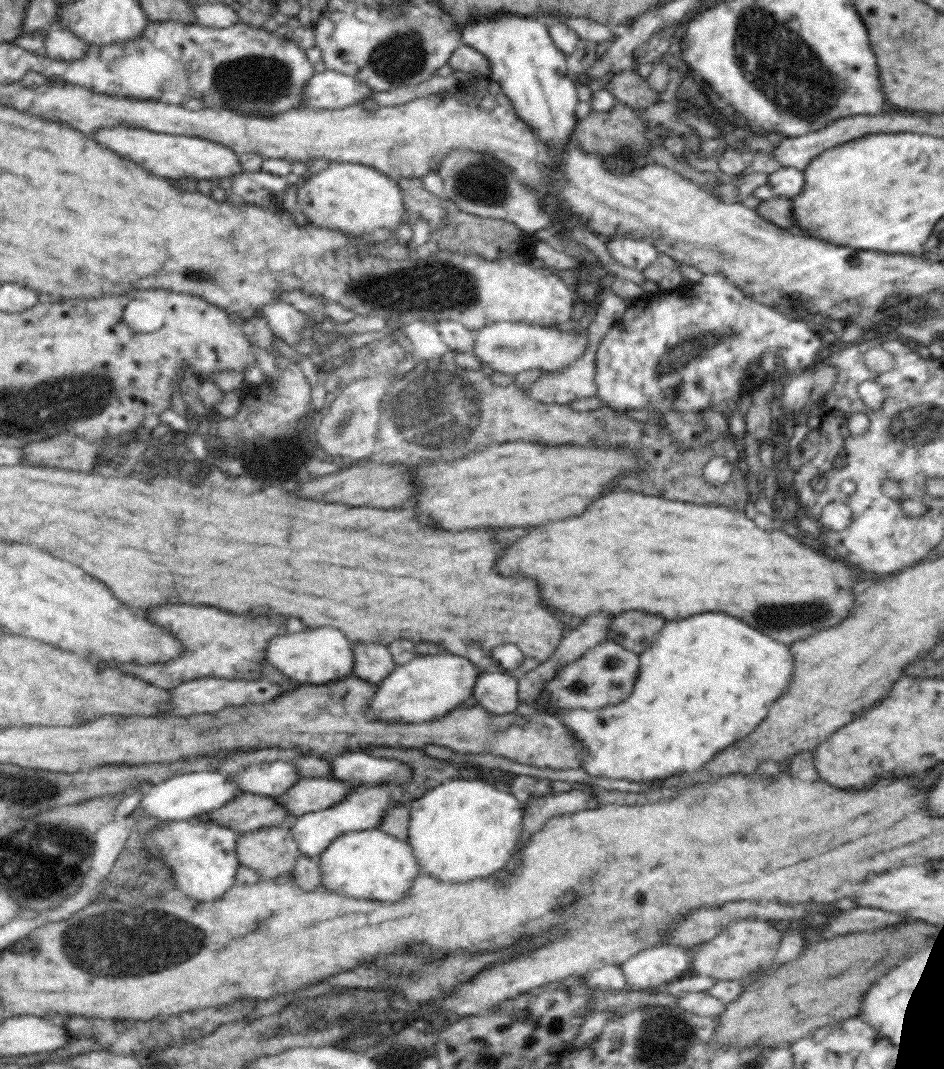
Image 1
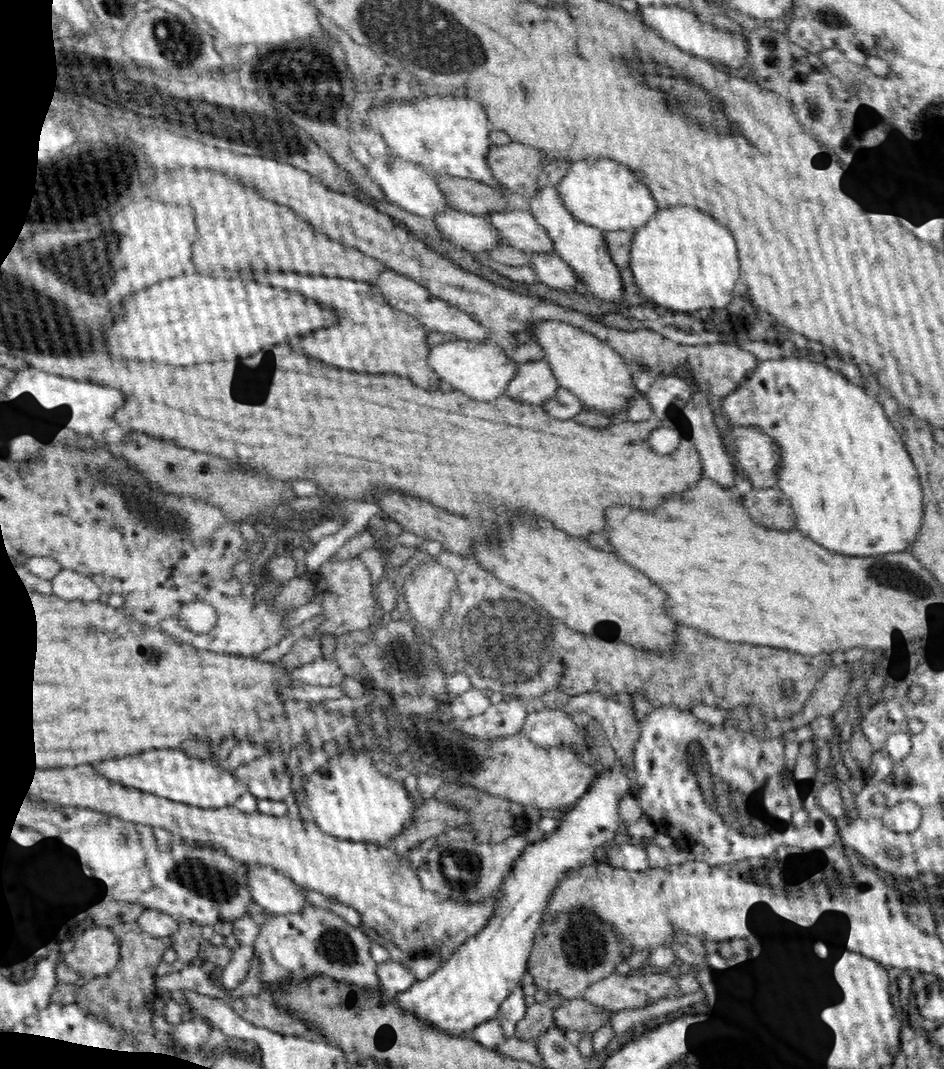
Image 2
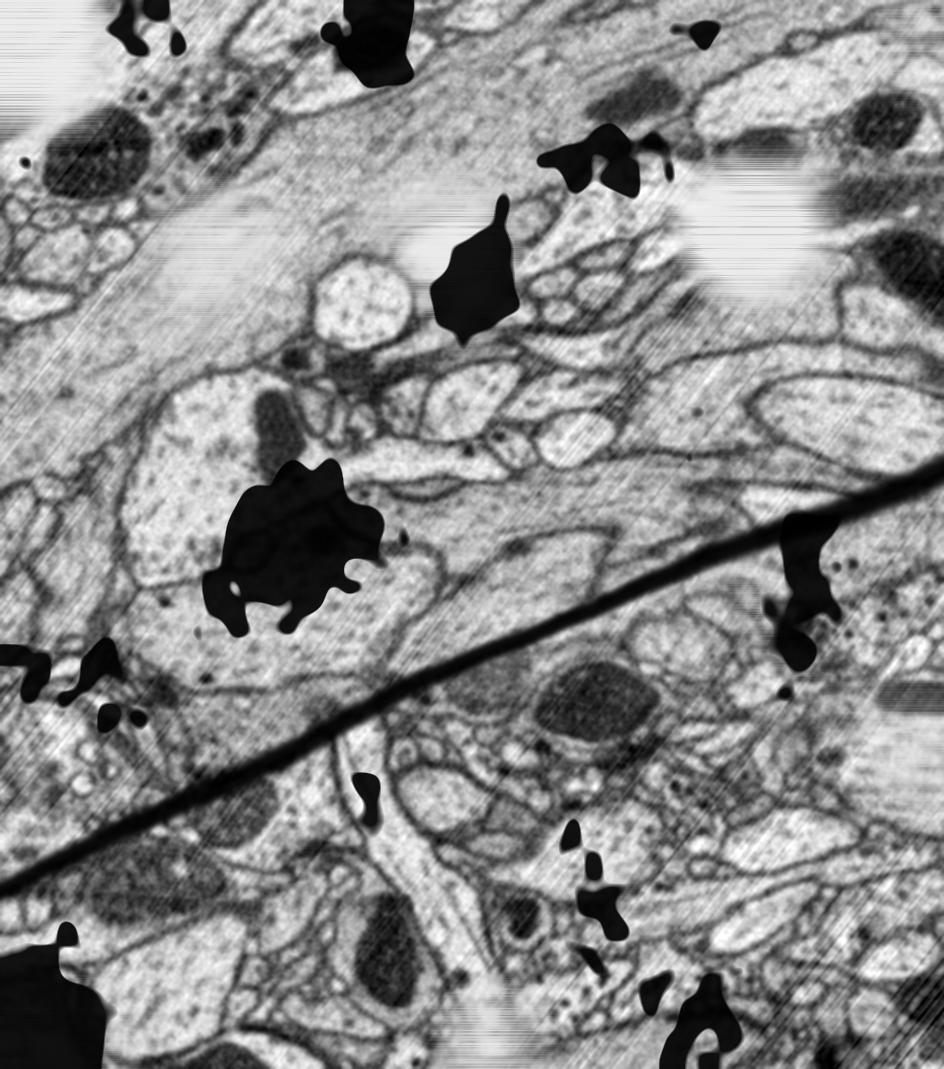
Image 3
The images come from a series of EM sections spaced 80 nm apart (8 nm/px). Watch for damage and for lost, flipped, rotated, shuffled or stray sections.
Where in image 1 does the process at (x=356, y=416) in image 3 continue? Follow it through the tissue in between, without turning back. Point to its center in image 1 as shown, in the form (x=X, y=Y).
(x=498, y=693)

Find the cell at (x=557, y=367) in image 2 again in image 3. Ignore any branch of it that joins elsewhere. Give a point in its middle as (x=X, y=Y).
(x=461, y=405)

